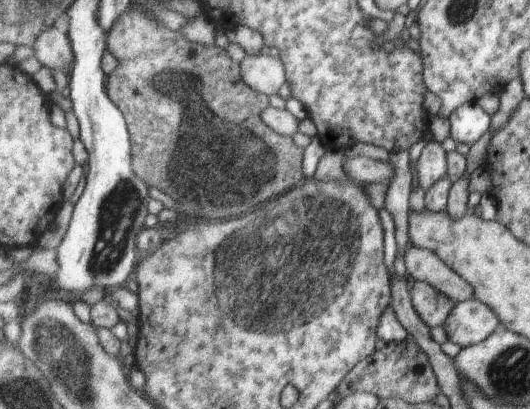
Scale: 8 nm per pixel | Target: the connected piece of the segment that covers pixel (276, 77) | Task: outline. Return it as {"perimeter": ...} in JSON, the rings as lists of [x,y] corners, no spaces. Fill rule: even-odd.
{"perimeter":[[[247,55],[242,64],[242,78],[254,90],[275,95],[288,81],[283,60],[271,55]]]}

